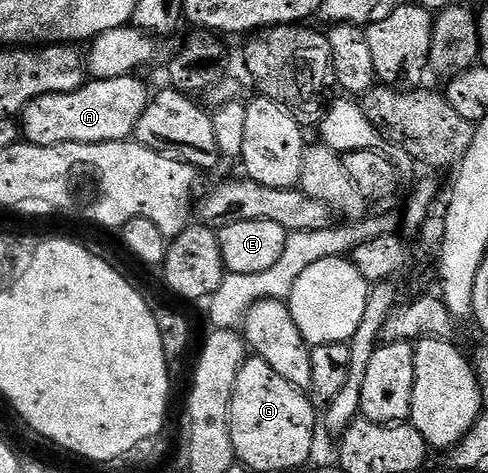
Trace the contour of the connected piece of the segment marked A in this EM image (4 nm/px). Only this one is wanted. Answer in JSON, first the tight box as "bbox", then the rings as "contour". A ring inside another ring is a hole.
{"bbox":[18,74,150,146],"contour":[[[133,74],[109,80],[89,79],[73,92],[42,94],[42,98],[34,98],[18,117],[23,139],[34,146],[105,144],[129,139],[150,99],[150,91],[140,78]]]}

